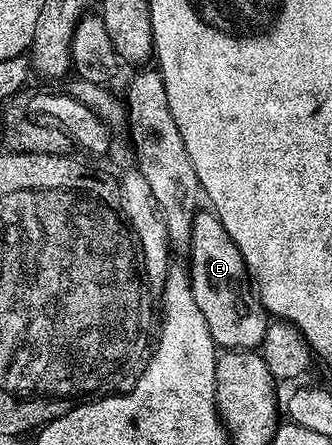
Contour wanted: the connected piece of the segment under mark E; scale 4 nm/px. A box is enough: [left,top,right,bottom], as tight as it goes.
[186,209,270,350]

